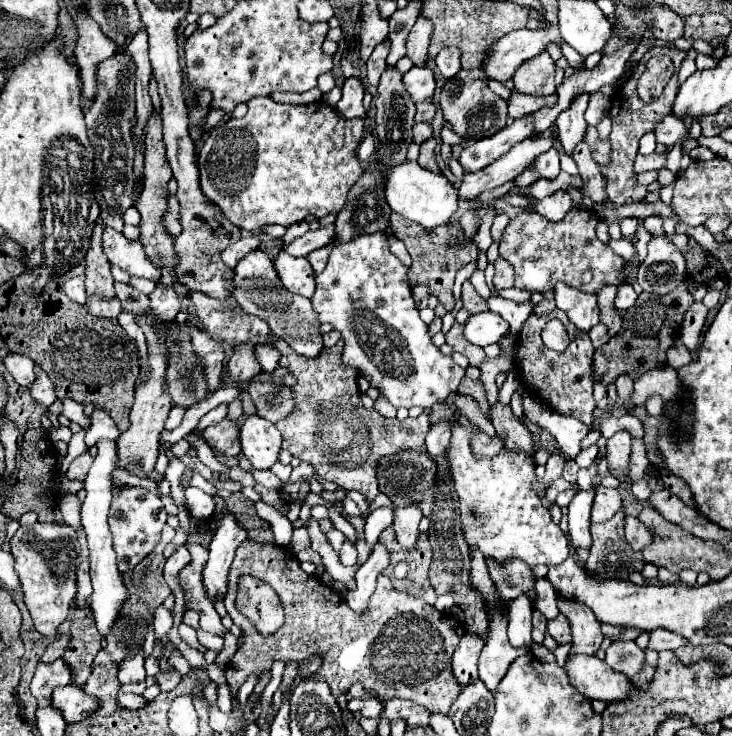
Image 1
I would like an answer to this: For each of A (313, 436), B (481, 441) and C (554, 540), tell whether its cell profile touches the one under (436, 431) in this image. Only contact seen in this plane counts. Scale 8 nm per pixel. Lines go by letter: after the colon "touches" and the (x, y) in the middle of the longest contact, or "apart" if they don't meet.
A: touches (425, 438)
B: apart
C: touches (452, 428)

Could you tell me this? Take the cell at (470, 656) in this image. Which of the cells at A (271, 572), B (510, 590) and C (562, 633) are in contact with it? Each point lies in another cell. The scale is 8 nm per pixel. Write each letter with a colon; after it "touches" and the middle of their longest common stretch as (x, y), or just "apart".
A: touches (451, 660)
B: apart
C: apart

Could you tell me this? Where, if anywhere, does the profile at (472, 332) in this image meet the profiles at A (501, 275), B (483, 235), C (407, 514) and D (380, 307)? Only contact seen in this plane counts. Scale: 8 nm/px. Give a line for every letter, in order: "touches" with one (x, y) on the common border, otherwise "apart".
A: apart
B: apart
C: apart
D: apart

